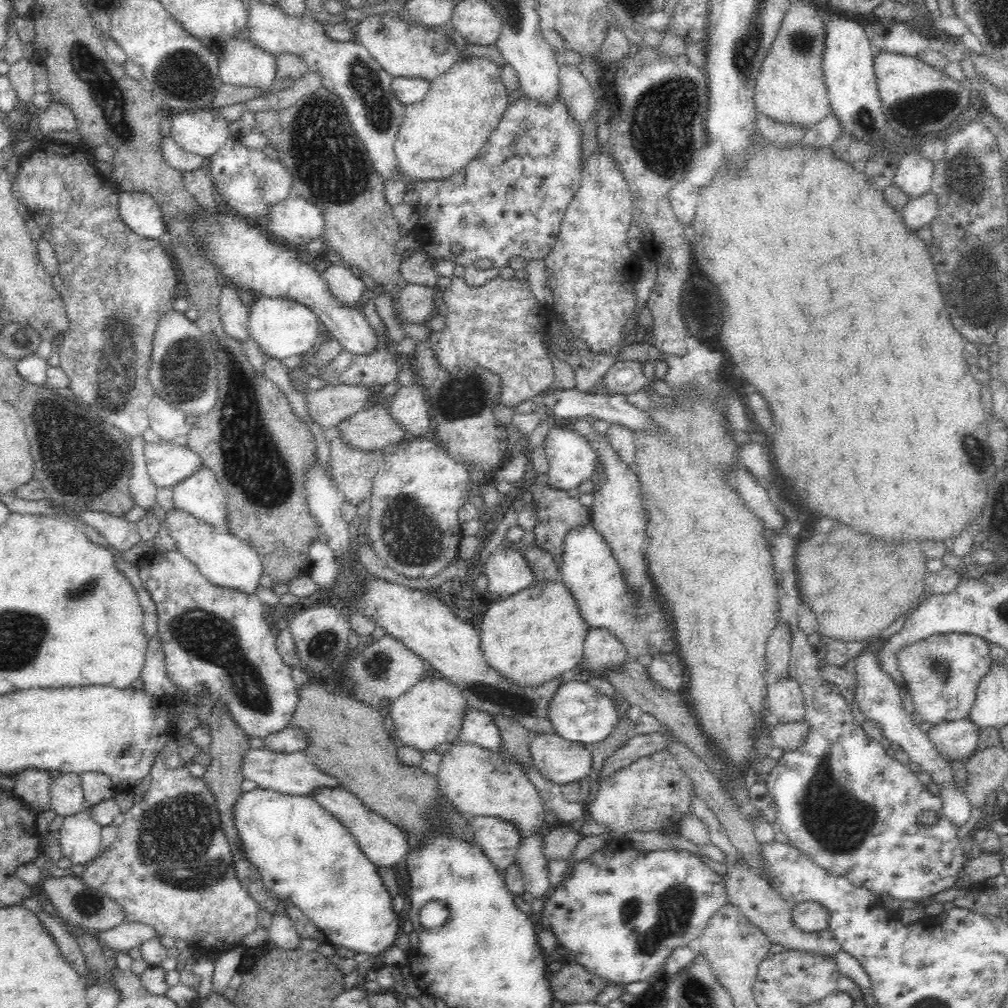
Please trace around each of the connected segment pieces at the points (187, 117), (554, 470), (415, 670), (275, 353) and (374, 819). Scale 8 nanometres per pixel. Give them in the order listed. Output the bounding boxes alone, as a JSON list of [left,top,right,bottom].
[[169,108,230,158],[543,428,595,491],[341,633,426,711],[249,296,321,359],[314,787,408,868]]

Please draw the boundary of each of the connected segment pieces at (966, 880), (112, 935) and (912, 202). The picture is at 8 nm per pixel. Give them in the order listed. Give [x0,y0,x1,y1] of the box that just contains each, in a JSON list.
[[957,850,1007,888],[97,919,156,951],[902,189,938,229]]

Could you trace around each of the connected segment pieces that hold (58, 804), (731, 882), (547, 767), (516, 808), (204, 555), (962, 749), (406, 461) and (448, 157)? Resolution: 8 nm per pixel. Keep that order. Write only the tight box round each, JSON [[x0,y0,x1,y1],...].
[[48,773,86,817],[722,864,841,956],[530,733,593,786],[437,739,550,833],[166,508,264,594],[925,714,981,763],[366,437,472,579],[393,62,509,181]]

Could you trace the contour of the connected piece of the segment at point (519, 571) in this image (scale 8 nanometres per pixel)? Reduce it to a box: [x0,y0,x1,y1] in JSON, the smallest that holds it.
[485,548,534,597]

